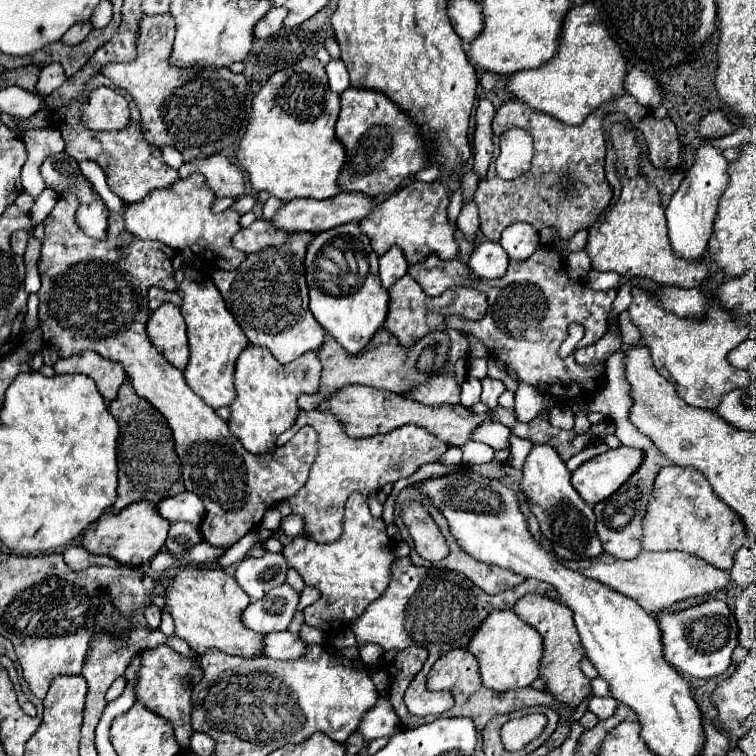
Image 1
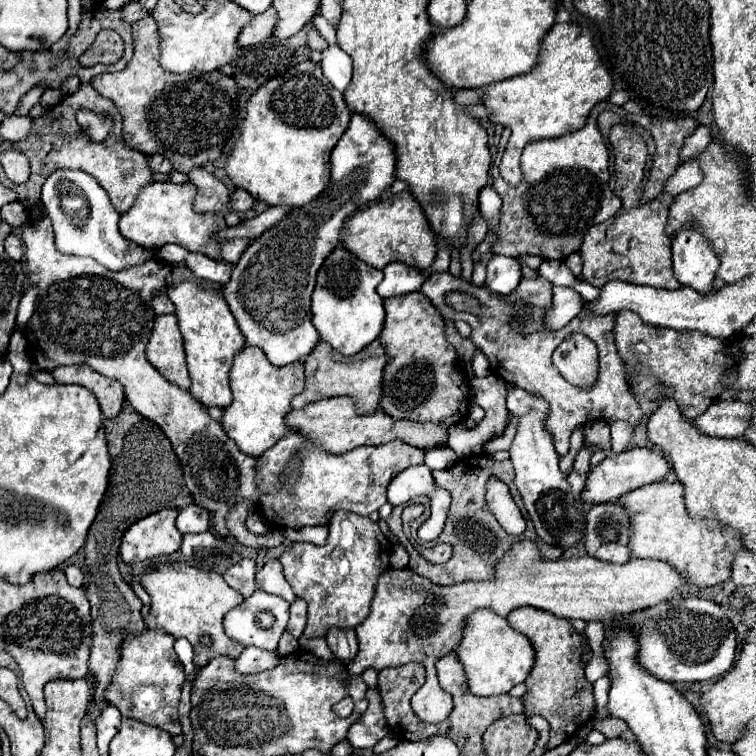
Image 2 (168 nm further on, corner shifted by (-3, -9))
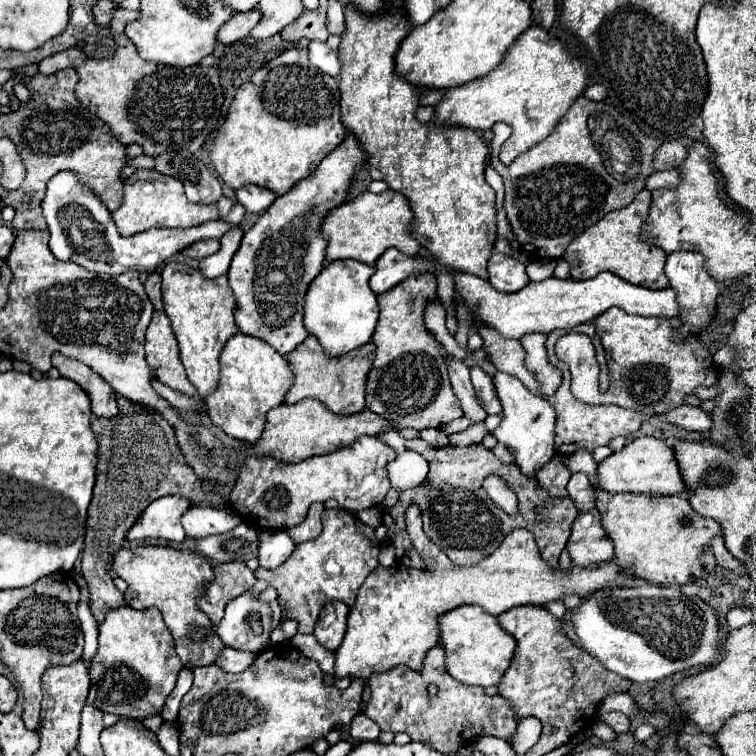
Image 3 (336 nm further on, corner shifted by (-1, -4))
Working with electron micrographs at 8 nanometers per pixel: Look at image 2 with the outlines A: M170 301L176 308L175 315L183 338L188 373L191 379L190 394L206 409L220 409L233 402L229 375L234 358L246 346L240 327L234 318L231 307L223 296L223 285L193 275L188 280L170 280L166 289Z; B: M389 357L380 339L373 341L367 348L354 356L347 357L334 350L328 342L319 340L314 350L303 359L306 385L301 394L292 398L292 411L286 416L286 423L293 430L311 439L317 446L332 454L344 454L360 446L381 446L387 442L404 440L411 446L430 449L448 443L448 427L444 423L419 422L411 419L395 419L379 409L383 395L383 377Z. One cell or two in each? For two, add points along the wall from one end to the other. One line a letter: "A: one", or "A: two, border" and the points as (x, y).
A: one
B: two, border (293, 409), (311, 401), (336, 395), (349, 395), (360, 412), (378, 409)

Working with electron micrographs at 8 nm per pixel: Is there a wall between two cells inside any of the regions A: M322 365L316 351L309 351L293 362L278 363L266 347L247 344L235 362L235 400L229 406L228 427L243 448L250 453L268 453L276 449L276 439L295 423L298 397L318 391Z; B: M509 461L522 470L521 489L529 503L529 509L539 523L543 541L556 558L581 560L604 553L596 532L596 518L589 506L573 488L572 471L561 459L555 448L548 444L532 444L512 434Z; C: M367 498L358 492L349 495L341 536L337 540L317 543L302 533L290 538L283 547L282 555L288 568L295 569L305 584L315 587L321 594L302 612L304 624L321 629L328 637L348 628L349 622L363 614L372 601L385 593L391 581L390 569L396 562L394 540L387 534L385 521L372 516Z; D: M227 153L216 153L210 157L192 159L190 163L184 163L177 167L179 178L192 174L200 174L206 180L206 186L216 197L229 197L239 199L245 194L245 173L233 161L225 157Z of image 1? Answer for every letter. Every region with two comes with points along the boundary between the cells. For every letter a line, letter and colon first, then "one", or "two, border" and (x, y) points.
A: one
B: two, border (532, 444), (521, 465), (522, 469)
C: one
D: one

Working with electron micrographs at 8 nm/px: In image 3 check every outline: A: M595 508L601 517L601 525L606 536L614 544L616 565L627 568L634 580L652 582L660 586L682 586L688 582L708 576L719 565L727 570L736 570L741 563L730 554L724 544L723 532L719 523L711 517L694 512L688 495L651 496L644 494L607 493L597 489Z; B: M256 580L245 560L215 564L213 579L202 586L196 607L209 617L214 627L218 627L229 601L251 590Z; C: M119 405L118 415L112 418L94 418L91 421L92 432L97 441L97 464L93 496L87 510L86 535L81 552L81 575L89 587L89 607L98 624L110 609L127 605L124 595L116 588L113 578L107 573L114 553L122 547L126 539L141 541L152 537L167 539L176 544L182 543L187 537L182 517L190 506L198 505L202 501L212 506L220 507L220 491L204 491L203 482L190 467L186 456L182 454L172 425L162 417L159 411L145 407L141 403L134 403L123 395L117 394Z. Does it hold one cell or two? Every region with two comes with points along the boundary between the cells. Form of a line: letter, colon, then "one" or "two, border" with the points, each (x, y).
A: two, border (722, 534), (716, 534), (708, 544), (717, 564)
B: one
C: two, border (193, 504), (183, 494), (179, 493), (159, 496), (135, 519), (127, 531), (127, 538)

